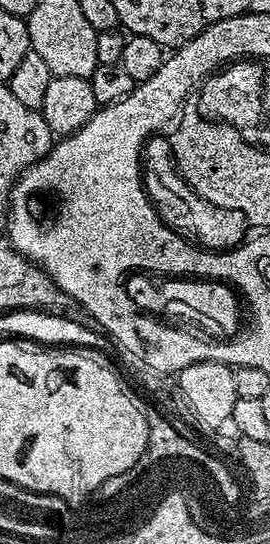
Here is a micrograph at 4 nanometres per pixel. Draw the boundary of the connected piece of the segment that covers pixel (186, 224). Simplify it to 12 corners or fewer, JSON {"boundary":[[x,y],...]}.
{"boundary":[[168,136],[142,145],[141,181],[168,229],[236,249],[251,226],[181,178]]}

